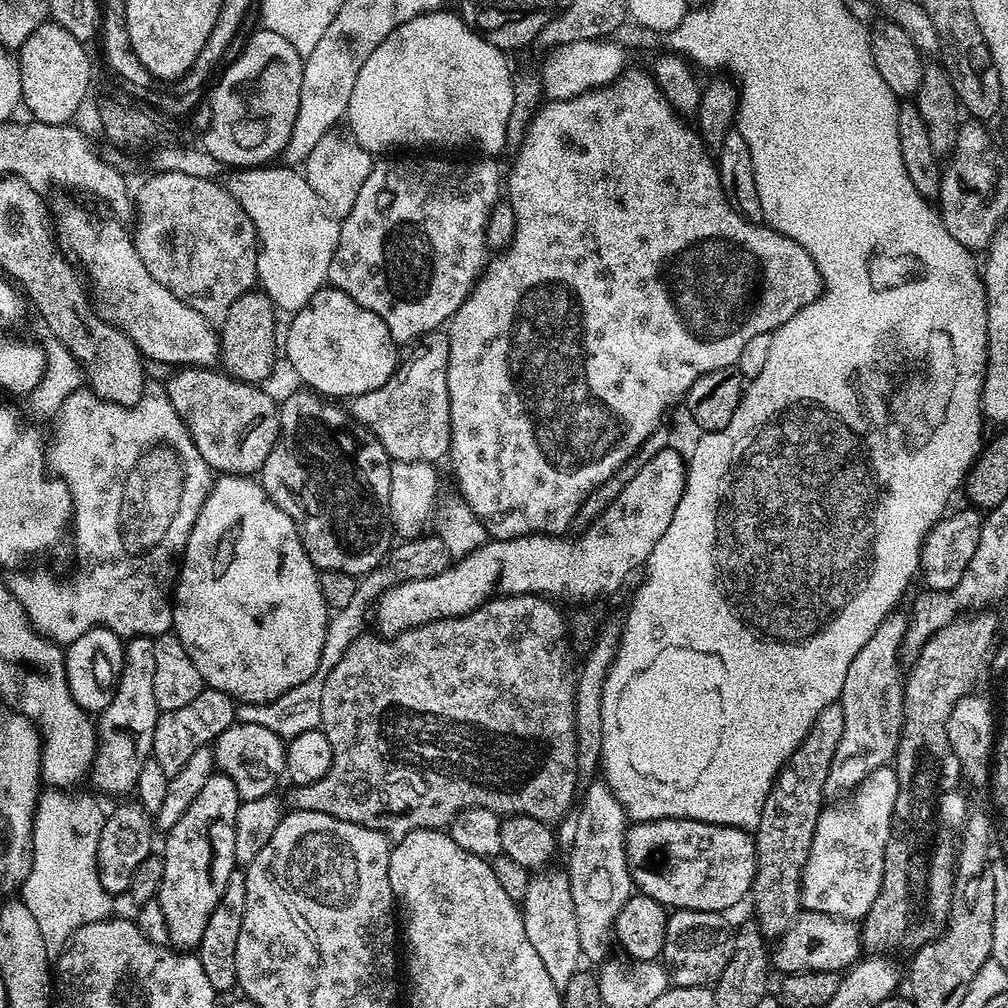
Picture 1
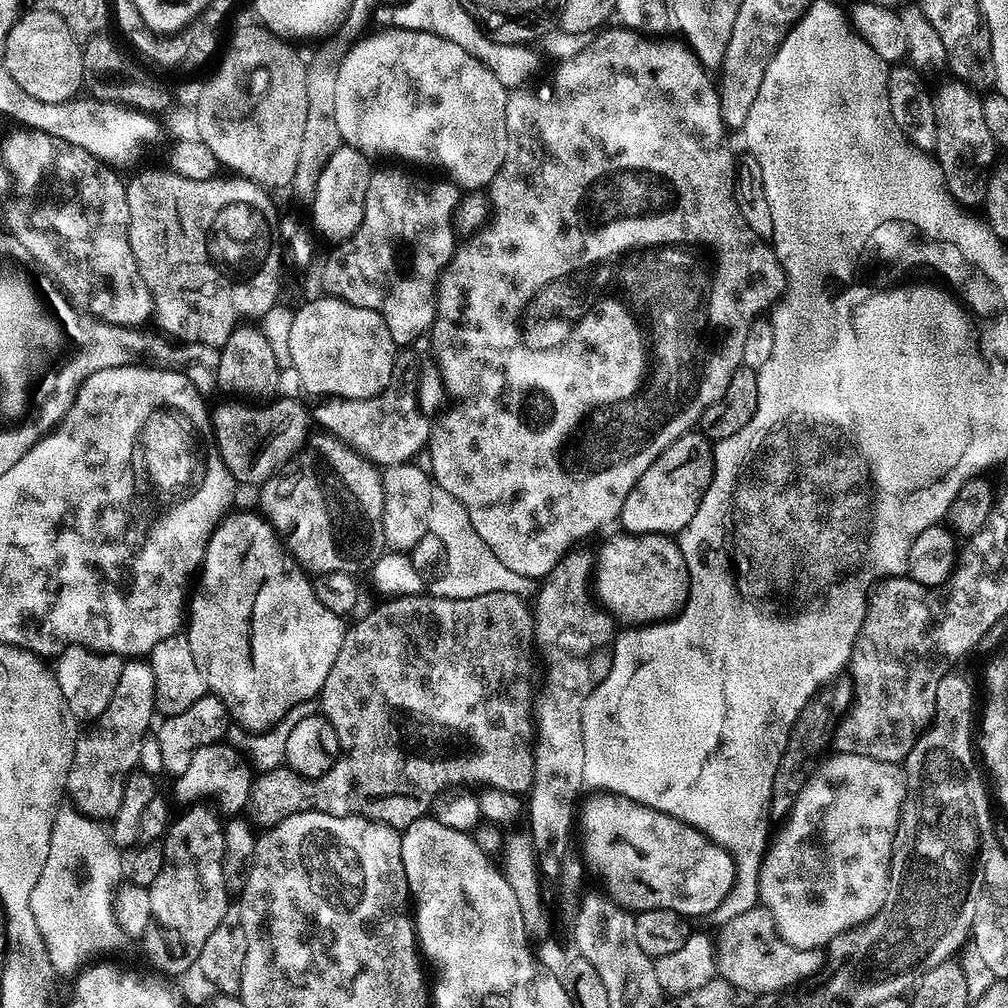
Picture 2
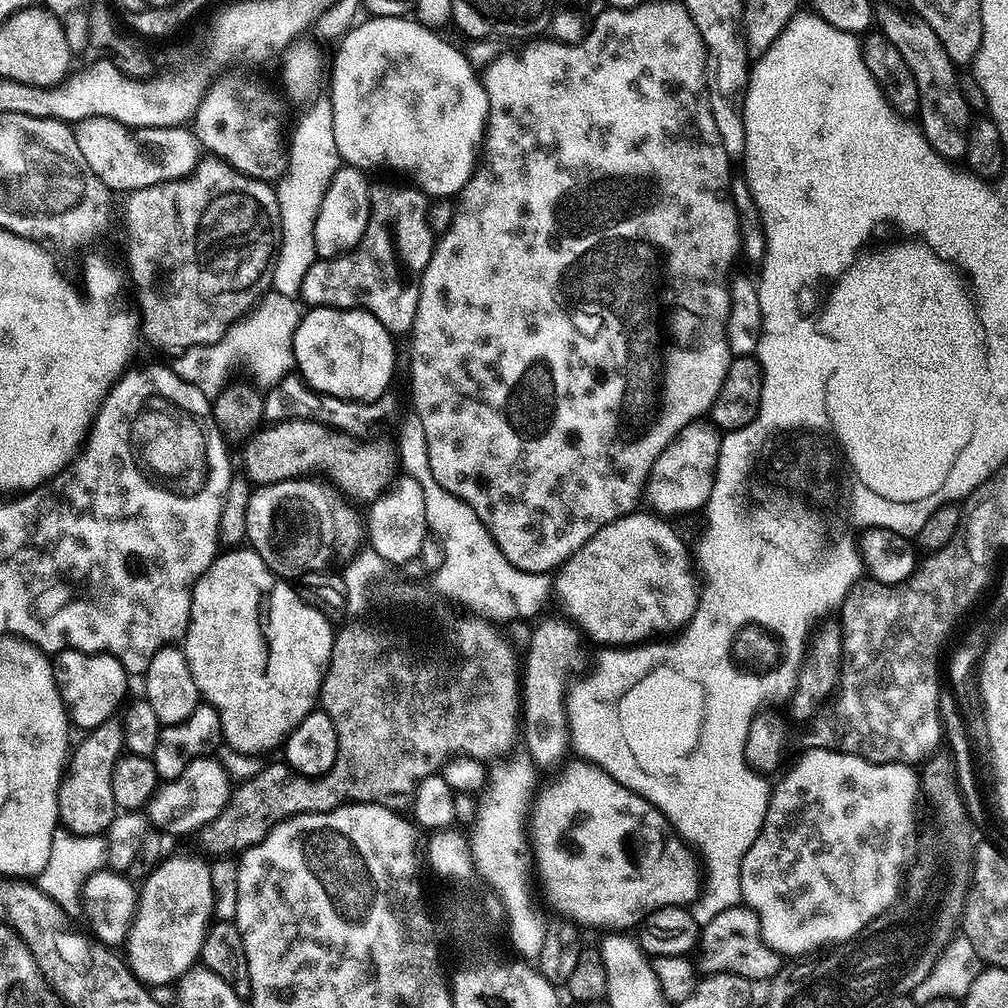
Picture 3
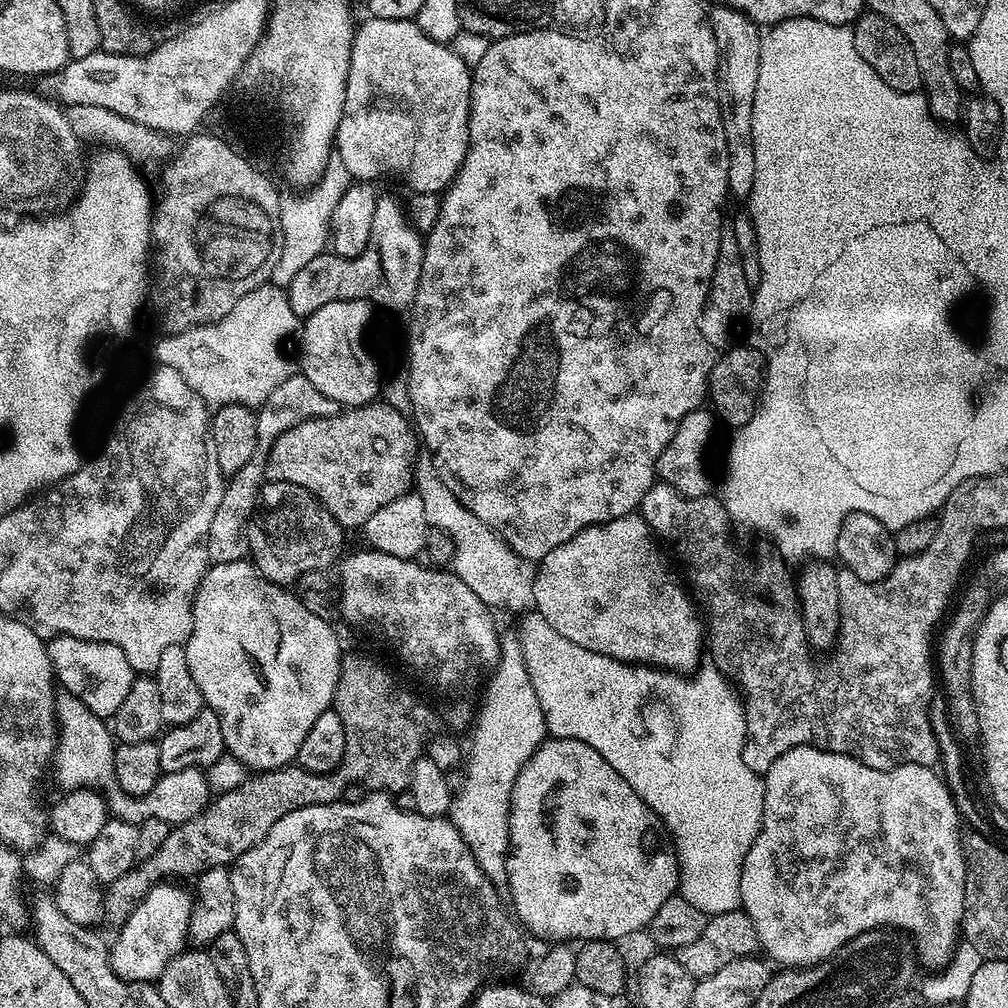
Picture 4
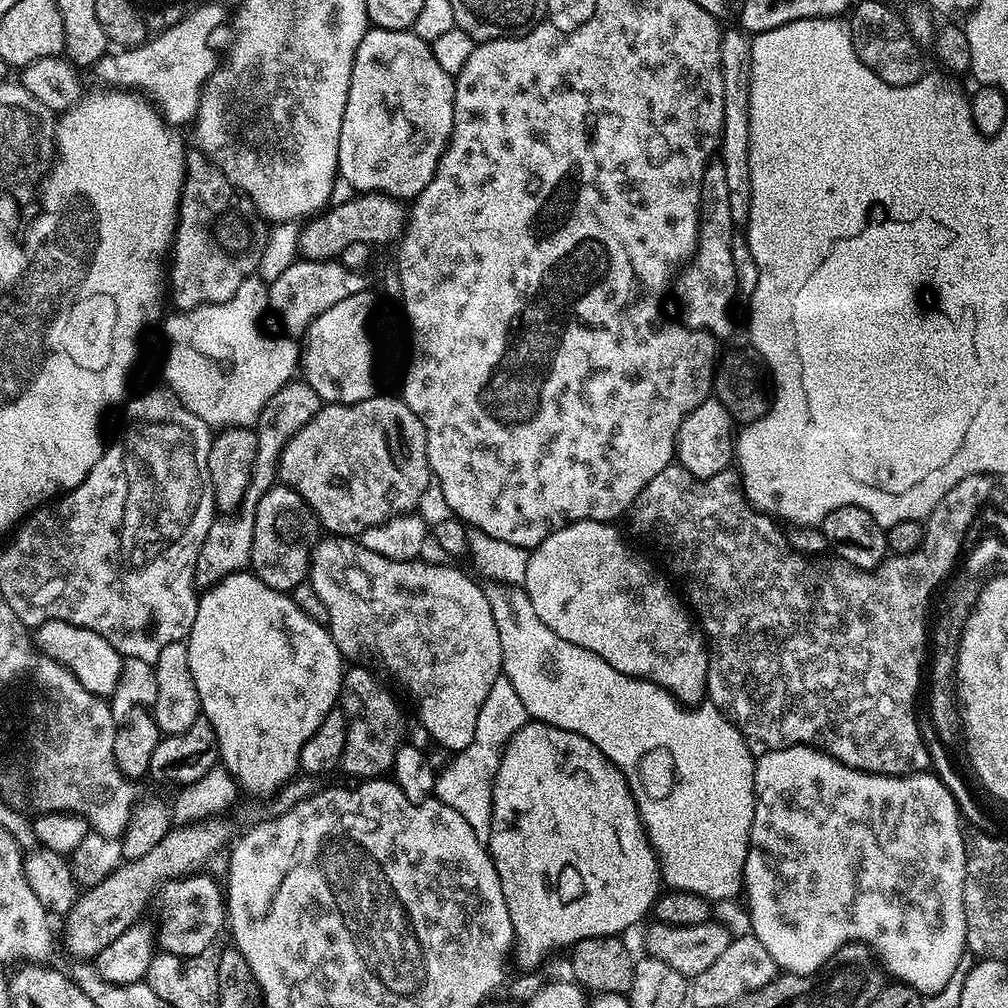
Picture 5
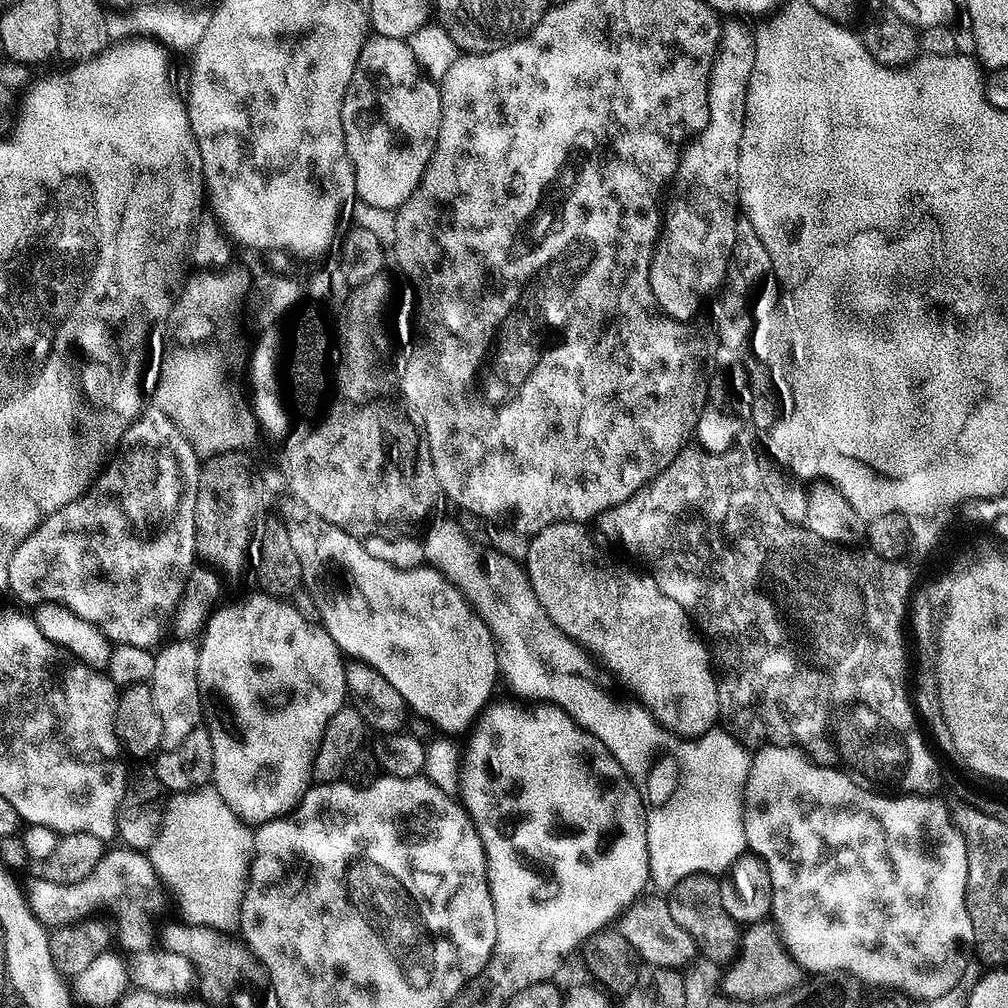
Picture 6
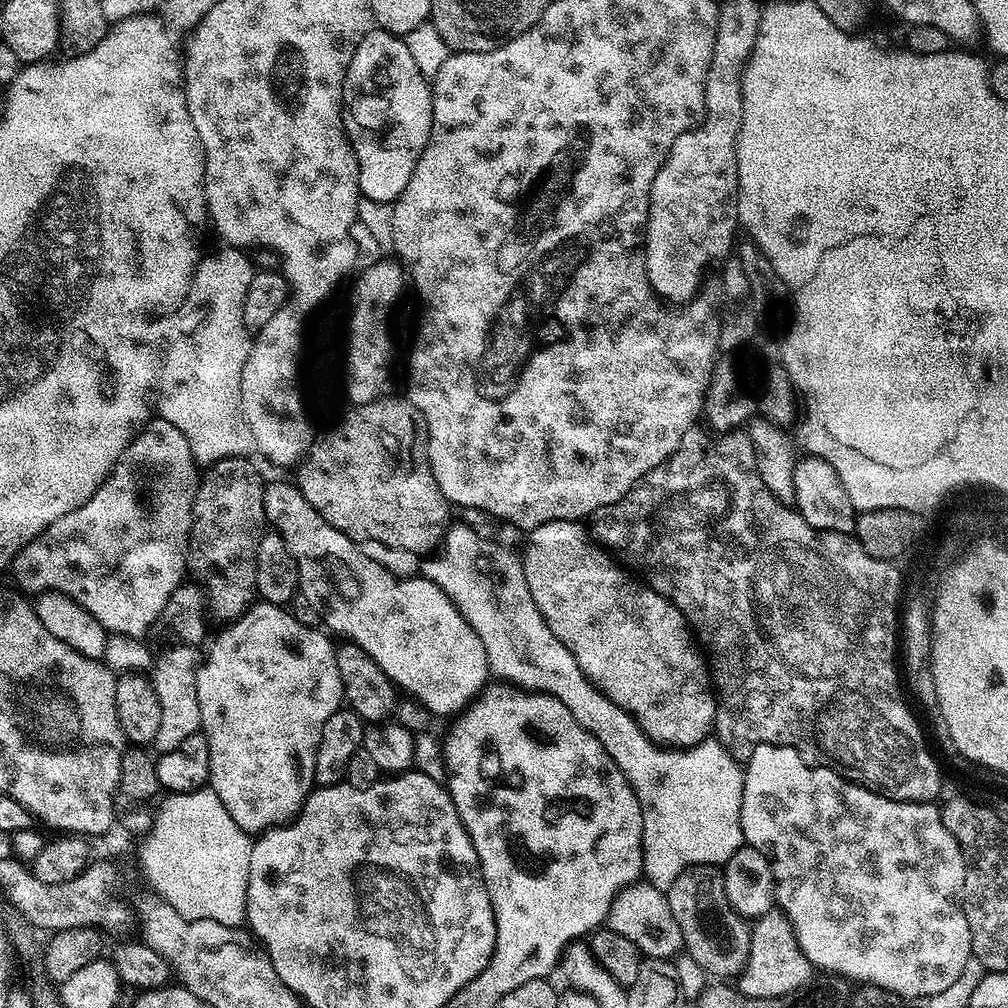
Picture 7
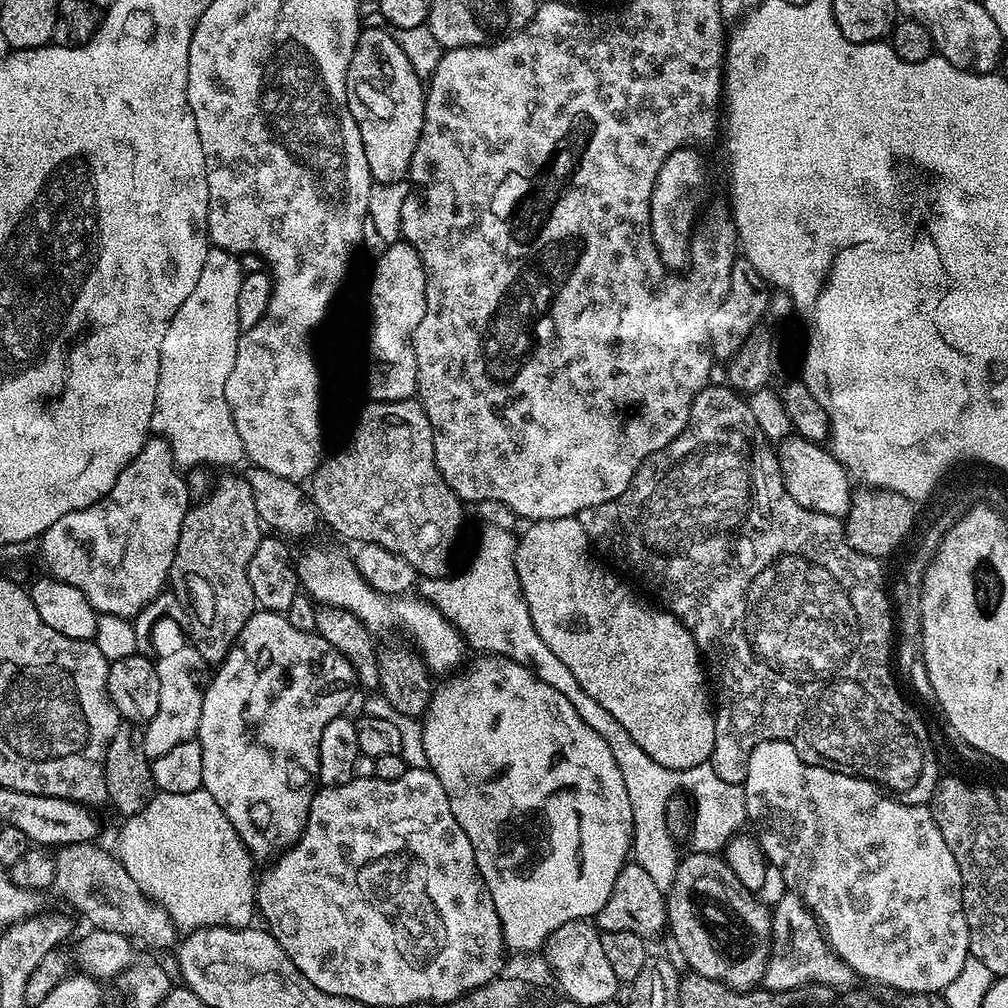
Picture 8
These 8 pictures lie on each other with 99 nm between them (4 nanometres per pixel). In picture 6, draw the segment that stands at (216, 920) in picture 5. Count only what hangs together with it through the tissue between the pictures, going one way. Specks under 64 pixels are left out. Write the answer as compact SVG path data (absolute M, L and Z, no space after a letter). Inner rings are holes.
M112 846L112 847L109 847L107 851L105 851L104 856L98 862L96 867L94 867L94 870L92 870L90 874L87 874L86 878L82 879L80 882L75 882L75 883L71 883L70 885L66 885L66 884L59 884L58 882L50 882L43 878L37 878L37 880L32 880L29 882L29 884L27 882L26 893L27 893L29 905L30 907L32 907L34 914L41 921L41 923L43 923L49 929L55 930L66 924L71 924L78 919L89 917L95 911L93 909L100 907L102 904L113 904L116 910L116 914L118 916L118 920L120 922L120 932L118 928L118 936L119 939L120 936L122 939L124 939L125 946L128 947L130 950L129 953L135 954L138 952L150 951L157 947L158 943L156 943L156 935L158 935L160 932L160 919L163 918L164 907L166 907L168 904L167 898L164 897L164 892L166 893L165 885L162 883L160 875L158 875L158 873L154 870L152 861L148 859L147 855L145 855L143 851L137 850L135 848L126 848L123 846Z

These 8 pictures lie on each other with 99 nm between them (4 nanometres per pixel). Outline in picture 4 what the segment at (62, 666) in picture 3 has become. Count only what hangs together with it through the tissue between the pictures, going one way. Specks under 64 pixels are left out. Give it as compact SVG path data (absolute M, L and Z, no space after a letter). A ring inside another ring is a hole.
M73 636L51 637L47 641L47 646L55 683L67 695L83 702L95 716L115 717L126 694L130 694L130 686L134 679L132 667L126 662L126 656L122 654L122 650L106 642L83 640Z

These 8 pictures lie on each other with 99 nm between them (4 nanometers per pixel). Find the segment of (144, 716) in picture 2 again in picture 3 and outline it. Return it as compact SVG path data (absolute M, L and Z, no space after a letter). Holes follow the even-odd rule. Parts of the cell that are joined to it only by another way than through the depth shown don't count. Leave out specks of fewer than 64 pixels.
M113 718L102 722L102 726L91 729L80 745L73 747L70 759L60 779L58 810L60 824L78 835L99 836L107 833L118 815L114 802L114 768L120 761L124 746L124 725Z

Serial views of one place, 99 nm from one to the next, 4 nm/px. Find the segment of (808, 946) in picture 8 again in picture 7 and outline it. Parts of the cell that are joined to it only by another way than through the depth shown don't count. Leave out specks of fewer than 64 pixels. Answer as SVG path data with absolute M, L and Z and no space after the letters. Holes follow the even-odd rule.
M771 910L755 921L752 929L752 946L748 955L748 967L738 977L742 994L750 998L770 998L796 992L814 976L814 966L804 957L804 951L796 941L796 933L788 917L779 910Z

